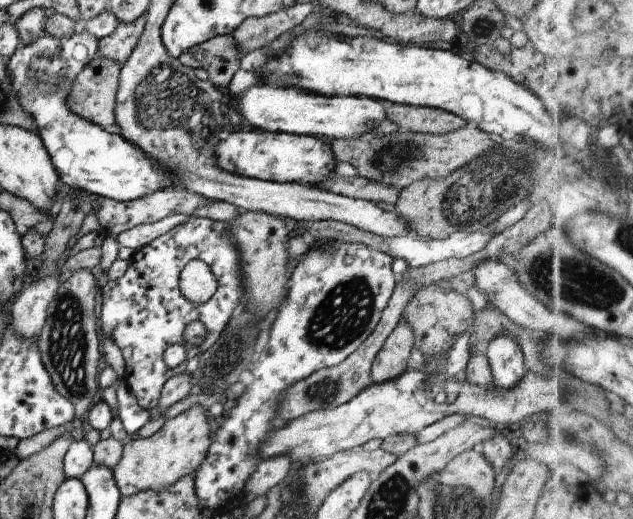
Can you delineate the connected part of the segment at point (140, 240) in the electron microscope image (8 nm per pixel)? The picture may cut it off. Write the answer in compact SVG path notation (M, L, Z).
M181 214L169 216L152 224L135 226L126 232L121 232L115 239L119 247L132 247L138 250L151 243L154 239L165 235L174 227L185 223L189 218L190 216Z

